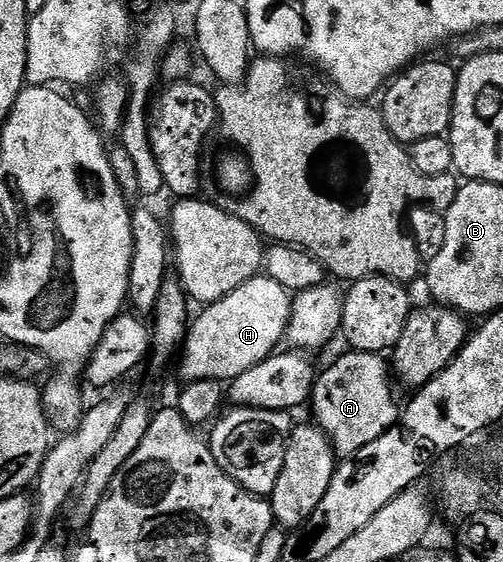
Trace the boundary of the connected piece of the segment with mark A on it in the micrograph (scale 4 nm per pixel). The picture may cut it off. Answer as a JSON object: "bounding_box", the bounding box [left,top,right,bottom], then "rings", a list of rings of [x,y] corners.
{"bounding_box":[313,351,399,458],"rings":[[[345,351],[338,361],[316,374],[313,383],[313,417],[318,429],[323,430],[338,458],[354,457],[367,443],[375,443],[399,420],[399,404],[393,394],[394,382],[386,358],[380,353]]]}

